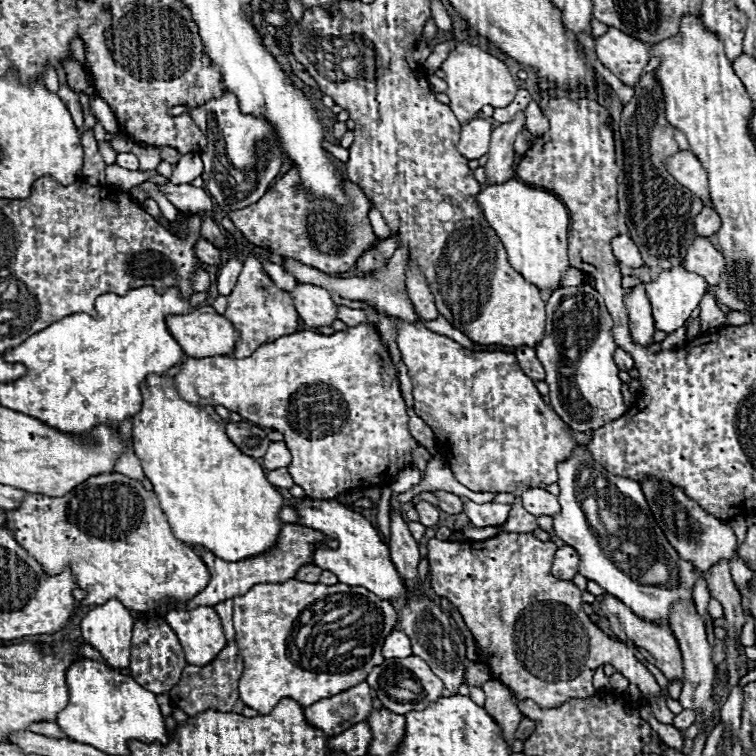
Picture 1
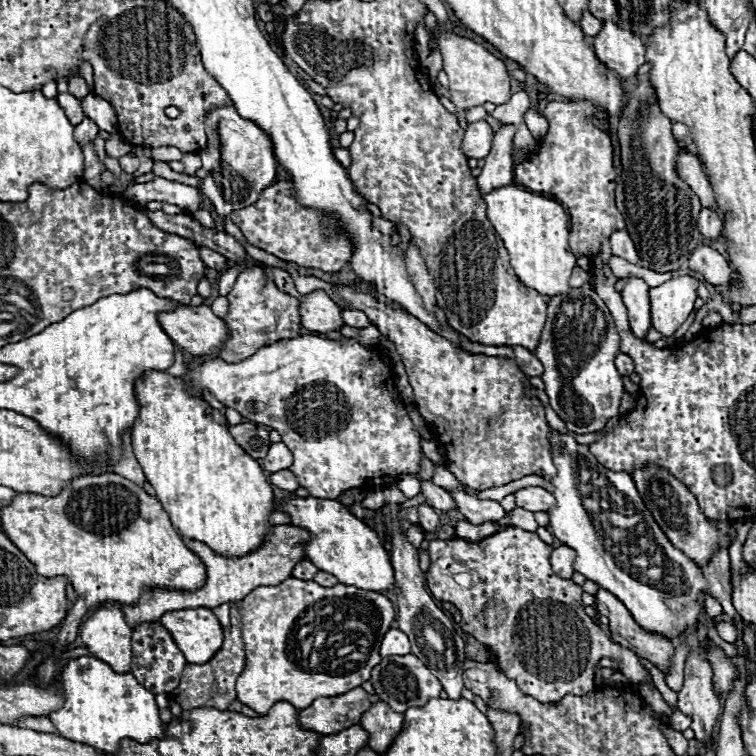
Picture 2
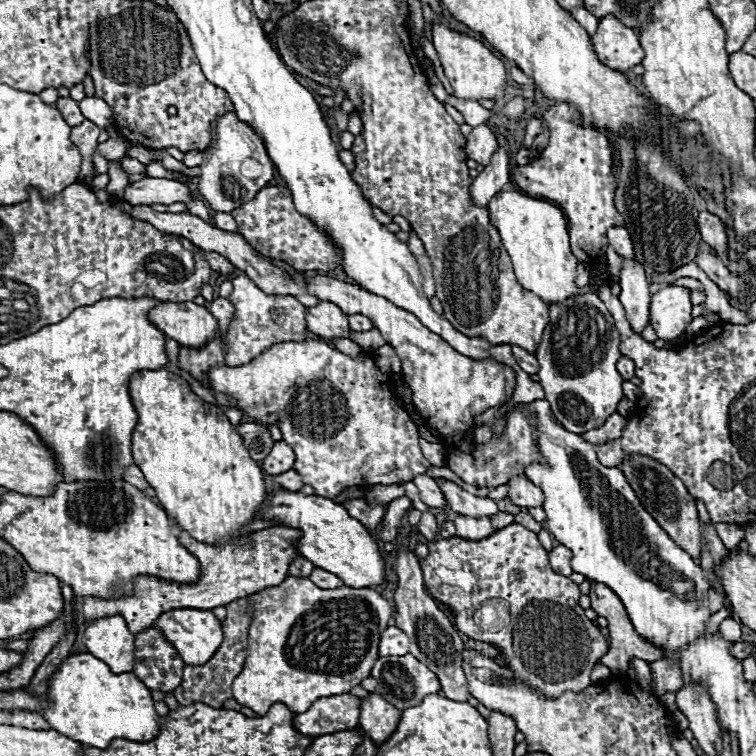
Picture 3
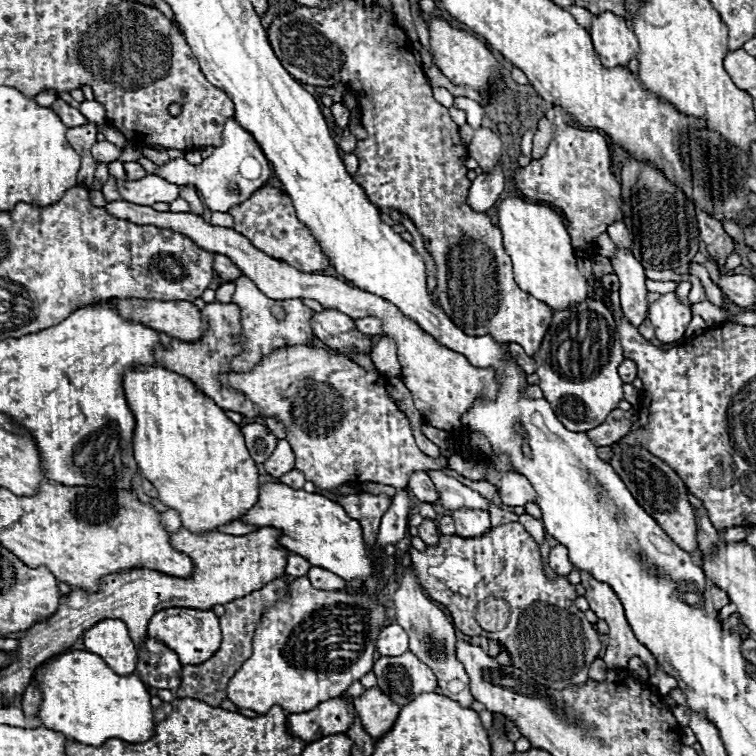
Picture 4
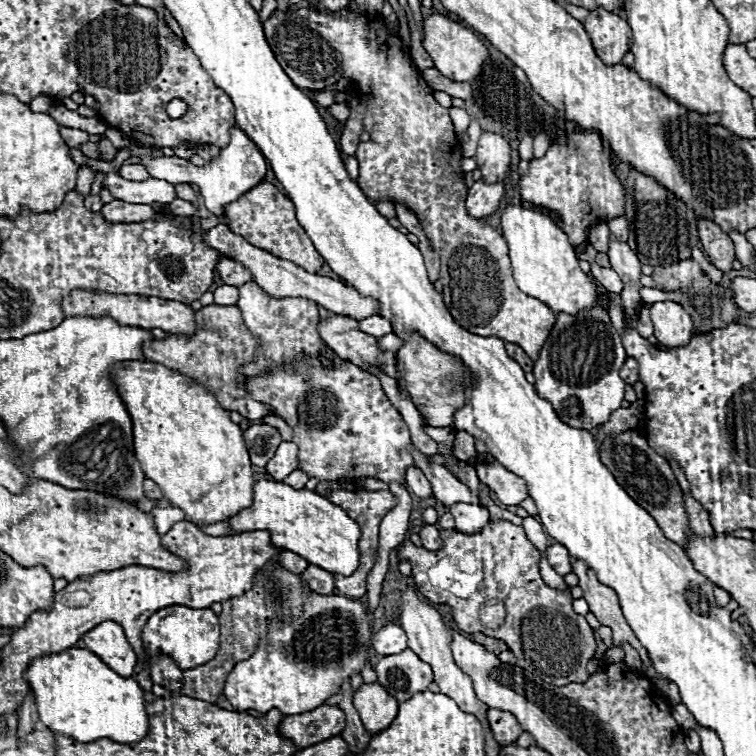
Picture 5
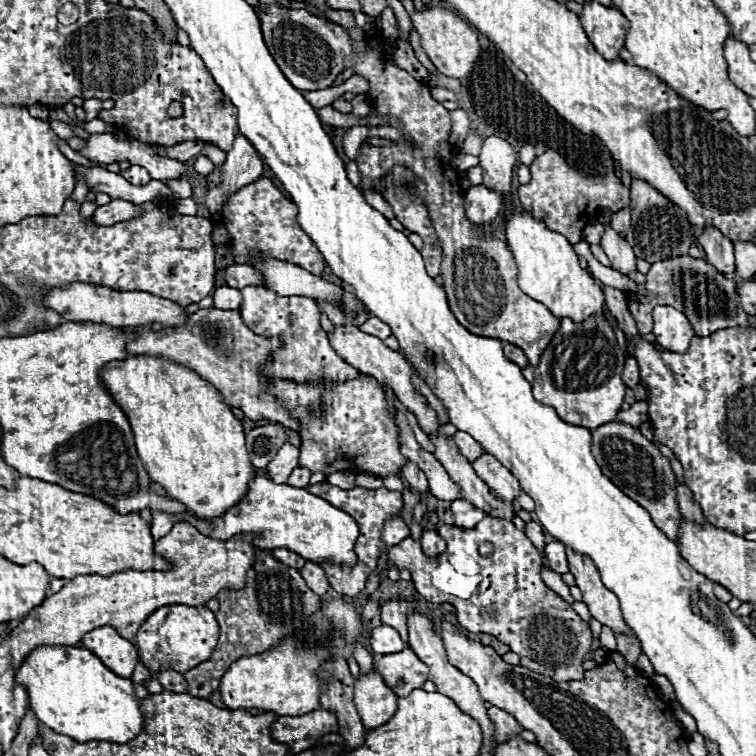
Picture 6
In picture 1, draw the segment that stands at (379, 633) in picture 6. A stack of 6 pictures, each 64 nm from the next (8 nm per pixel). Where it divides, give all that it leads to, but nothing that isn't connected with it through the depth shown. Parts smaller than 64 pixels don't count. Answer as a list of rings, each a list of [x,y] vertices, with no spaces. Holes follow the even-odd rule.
[[[392,630],[386,640],[384,640],[384,646],[382,646],[382,656],[384,658],[406,658],[412,654],[412,648],[410,648],[410,640],[404,632],[398,632],[398,630]]]

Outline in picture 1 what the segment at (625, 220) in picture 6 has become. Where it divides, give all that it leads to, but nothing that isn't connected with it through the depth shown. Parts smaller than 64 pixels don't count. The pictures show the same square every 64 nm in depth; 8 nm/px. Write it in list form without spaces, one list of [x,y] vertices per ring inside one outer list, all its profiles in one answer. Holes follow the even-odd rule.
[[[618,234],[616,238],[612,238],[612,250],[614,250],[614,256],[624,266],[630,266],[630,268],[640,268],[642,266],[640,252],[638,252],[636,244],[630,240],[628,234]]]

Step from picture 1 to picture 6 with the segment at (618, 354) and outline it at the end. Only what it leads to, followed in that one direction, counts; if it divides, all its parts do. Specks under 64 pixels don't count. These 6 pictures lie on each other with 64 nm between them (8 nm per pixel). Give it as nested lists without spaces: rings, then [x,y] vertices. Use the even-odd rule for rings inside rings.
[[[628,356],[626,360],[626,366],[624,366],[624,372],[622,372],[622,380],[628,388],[634,388],[636,384],[640,384],[640,374],[638,374],[638,364],[636,364],[636,358]]]

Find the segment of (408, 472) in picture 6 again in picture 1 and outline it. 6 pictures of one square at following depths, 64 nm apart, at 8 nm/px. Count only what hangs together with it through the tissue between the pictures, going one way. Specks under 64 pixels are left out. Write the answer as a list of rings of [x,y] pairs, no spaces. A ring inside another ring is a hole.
[[[434,490],[432,492],[436,498],[438,498],[438,508],[448,512],[448,514],[458,514],[462,510],[462,502],[456,494],[450,494],[450,492],[442,492],[442,490]]]

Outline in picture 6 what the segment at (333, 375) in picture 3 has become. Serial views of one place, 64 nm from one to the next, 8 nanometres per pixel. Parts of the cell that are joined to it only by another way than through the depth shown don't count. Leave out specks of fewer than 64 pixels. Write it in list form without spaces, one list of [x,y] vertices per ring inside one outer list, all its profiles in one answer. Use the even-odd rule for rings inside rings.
[[[364,376],[358,380],[350,380],[346,384],[334,382],[330,390],[318,384],[298,384],[294,380],[276,380],[270,386],[270,392],[274,392],[274,396],[284,400],[286,408],[290,408],[294,418],[302,420],[302,426],[304,426],[300,432],[302,436],[300,466],[302,468],[310,468],[310,472],[324,472],[326,476],[340,470],[346,470],[346,472],[366,470],[382,478],[388,474],[398,474],[402,464],[406,464],[406,458],[400,454],[400,448],[398,448],[398,428],[386,408],[384,392],[374,378]]]

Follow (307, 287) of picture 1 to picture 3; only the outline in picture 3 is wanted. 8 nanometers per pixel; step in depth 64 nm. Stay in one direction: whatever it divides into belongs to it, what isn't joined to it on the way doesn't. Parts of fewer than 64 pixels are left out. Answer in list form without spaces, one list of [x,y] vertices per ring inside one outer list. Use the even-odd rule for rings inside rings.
[[[318,302],[318,306],[308,308],[306,324],[310,332],[328,342],[334,342],[336,338],[350,338],[348,316],[336,304]]]

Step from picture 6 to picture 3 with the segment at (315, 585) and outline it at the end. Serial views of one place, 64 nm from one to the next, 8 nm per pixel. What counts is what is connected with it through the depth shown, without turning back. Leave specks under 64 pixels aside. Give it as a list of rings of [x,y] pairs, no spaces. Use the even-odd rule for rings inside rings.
[[[314,568],[314,572],[310,574],[310,580],[312,580],[318,588],[326,588],[326,590],[344,586],[342,580],[338,580],[338,576],[334,576],[334,574],[330,574],[330,572],[322,572],[322,568]]]

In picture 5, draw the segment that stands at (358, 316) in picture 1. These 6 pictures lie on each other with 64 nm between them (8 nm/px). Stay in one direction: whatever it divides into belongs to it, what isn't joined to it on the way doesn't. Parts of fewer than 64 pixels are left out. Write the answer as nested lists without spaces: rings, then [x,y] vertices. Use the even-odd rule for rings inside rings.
[[[370,316],[366,320],[360,322],[360,330],[370,334],[370,336],[376,336],[376,338],[382,338],[386,334],[392,332],[392,324],[388,320],[382,320],[380,316]]]

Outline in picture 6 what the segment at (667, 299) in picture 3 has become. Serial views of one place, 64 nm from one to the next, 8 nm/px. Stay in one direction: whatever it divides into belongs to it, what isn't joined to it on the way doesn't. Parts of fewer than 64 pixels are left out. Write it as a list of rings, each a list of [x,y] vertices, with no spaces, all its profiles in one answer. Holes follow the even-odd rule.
[[[658,306],[654,308],[654,336],[656,342],[666,348],[668,352],[684,354],[690,346],[690,340],[694,336],[694,330],[690,328],[690,322],[682,312],[670,306]]]

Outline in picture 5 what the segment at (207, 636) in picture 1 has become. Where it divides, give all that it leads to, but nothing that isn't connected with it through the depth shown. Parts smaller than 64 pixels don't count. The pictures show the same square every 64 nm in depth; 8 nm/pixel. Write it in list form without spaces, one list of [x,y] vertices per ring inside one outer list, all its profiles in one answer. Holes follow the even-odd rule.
[[[166,606],[154,612],[148,618],[142,630],[142,644],[146,654],[154,658],[156,654],[164,654],[174,658],[174,664],[180,670],[194,668],[198,664],[206,664],[206,660],[214,658],[220,640],[220,624],[216,614],[210,608],[186,608],[186,606]]]

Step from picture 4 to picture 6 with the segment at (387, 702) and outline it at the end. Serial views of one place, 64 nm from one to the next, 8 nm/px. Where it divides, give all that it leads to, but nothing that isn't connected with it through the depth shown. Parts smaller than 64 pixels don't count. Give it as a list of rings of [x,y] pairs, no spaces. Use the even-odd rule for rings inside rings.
[[[372,670],[354,680],[354,704],[362,718],[364,728],[378,728],[378,724],[386,724],[390,716],[394,716],[394,708],[398,706],[398,696],[386,686],[382,676]]]

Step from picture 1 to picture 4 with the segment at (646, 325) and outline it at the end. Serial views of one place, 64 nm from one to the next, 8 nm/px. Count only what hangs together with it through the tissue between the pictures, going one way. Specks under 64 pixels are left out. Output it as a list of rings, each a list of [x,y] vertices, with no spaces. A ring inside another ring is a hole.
[[[616,248],[612,256],[612,266],[616,276],[620,278],[620,302],[624,316],[634,324],[640,326],[648,312],[646,302],[646,286],[644,286],[644,268],[632,256],[632,252],[624,248]]]

